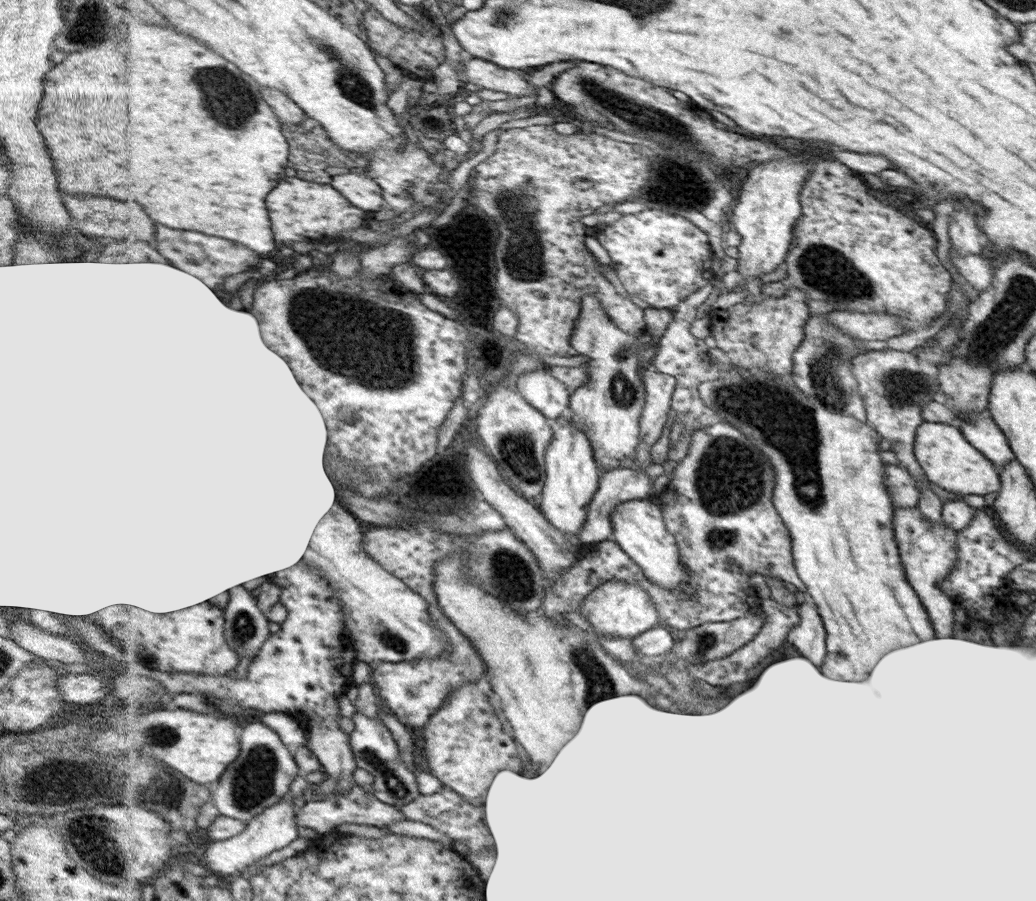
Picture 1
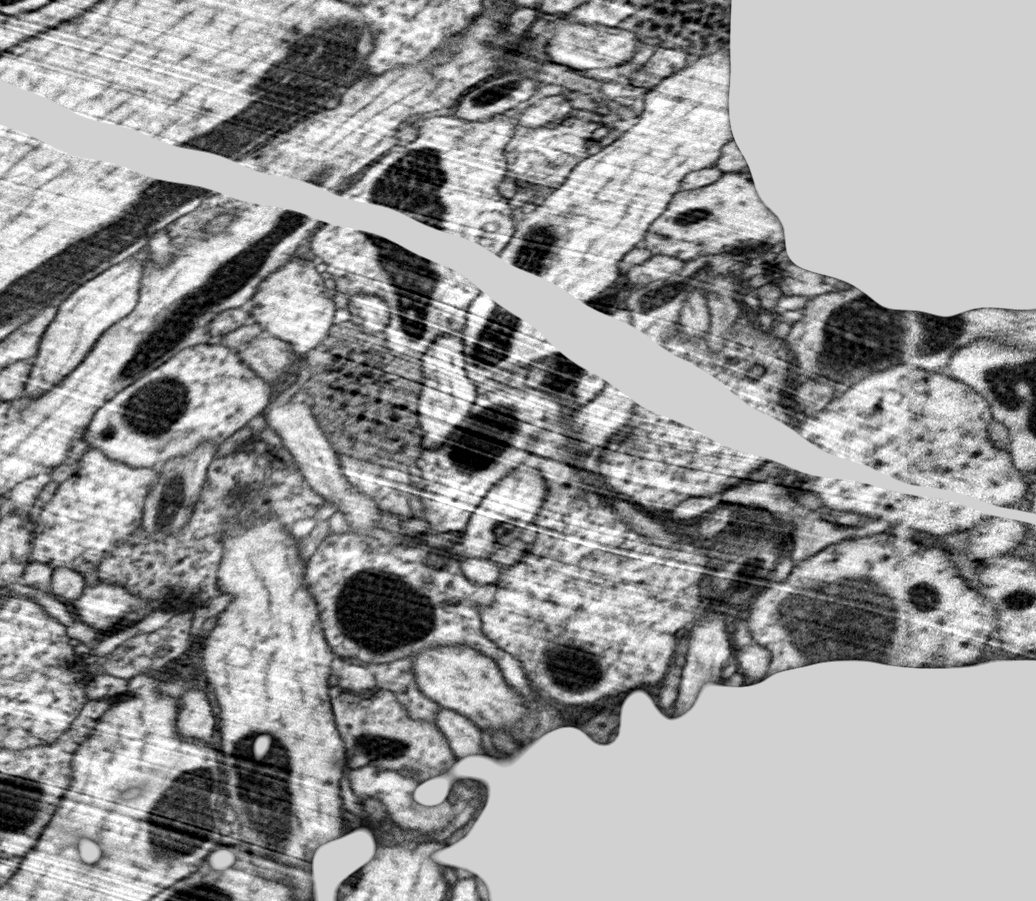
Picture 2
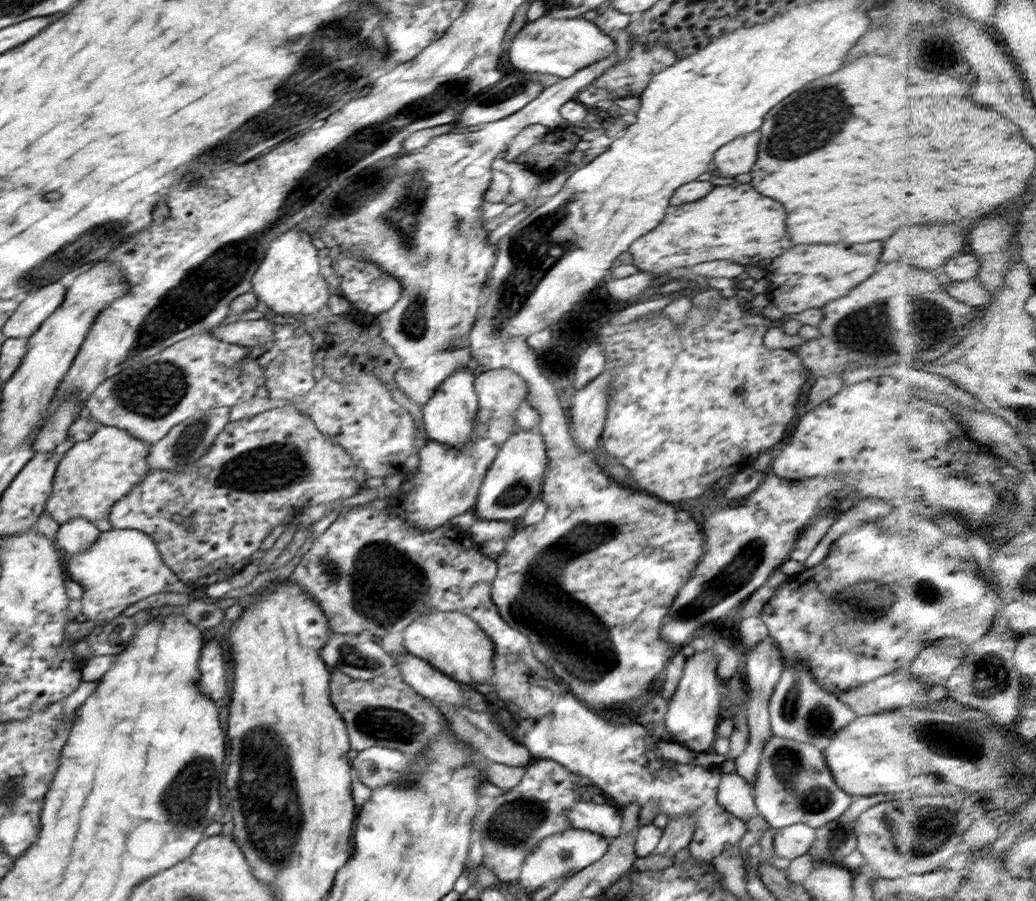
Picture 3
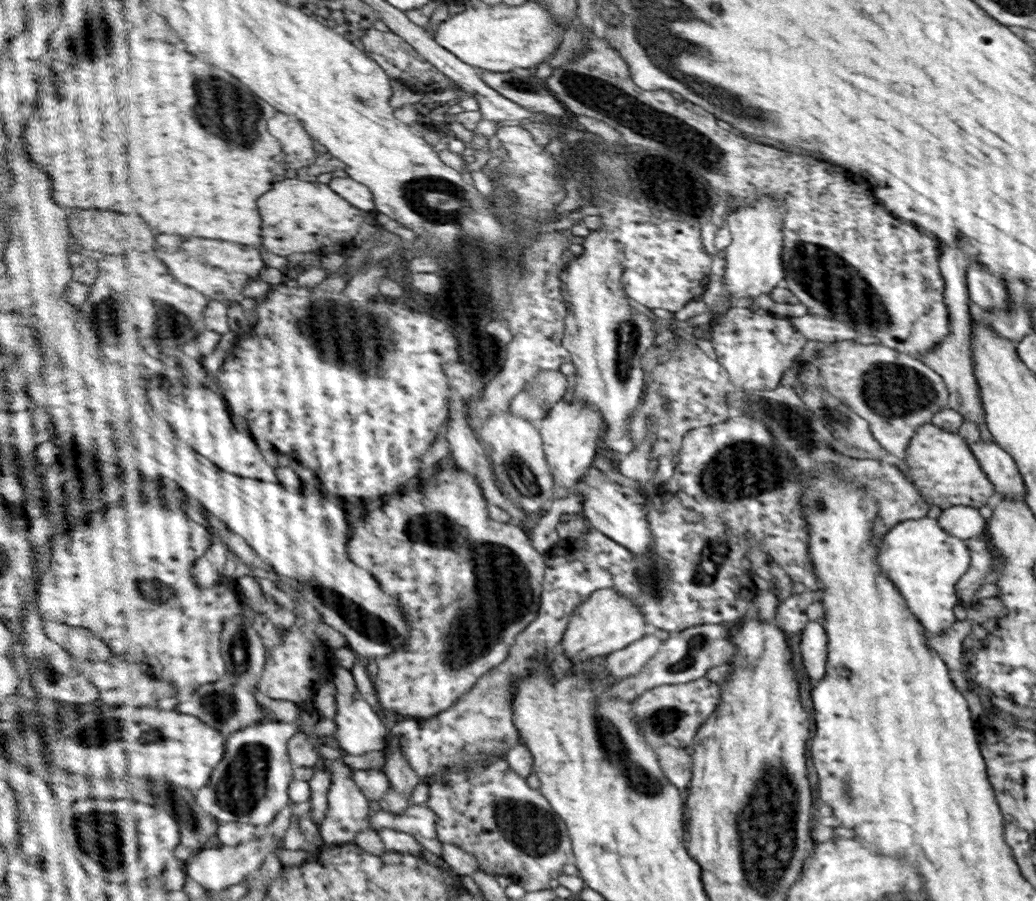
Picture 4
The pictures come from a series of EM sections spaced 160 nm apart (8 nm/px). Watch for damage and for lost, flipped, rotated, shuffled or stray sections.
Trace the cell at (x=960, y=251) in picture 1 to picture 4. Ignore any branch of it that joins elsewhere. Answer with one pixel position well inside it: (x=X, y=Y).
(x=950, y=359)

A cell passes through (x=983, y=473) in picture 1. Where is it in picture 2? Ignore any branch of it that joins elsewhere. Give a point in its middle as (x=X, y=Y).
(x=102, y=507)

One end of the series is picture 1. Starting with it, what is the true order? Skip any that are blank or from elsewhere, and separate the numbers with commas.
1, 4, 3, 2

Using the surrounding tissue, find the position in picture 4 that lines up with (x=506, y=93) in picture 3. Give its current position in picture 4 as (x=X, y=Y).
(x=529, y=93)

